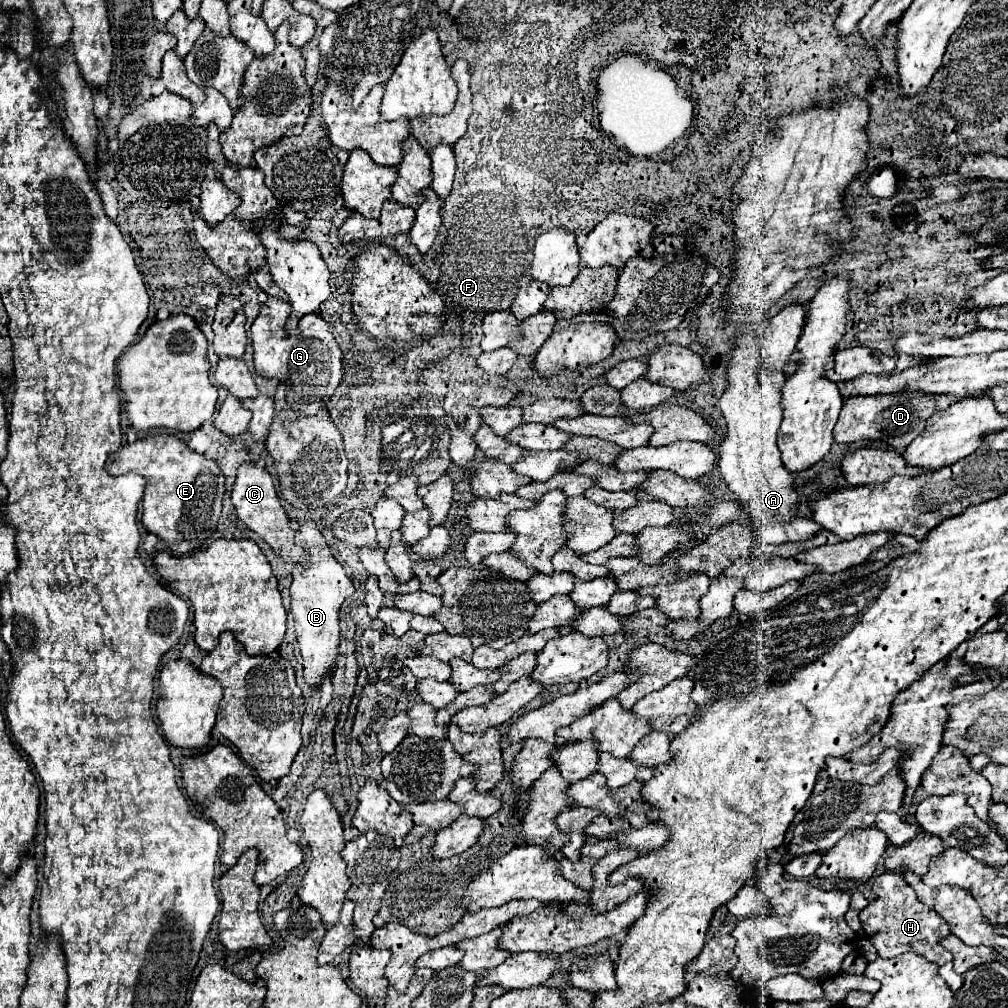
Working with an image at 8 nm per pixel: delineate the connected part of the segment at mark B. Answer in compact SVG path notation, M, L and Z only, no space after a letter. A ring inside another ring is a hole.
M313 519L297 523L295 541L305 549L305 561L309 565L307 569L303 569L299 563L293 567L291 613L295 617L295 633L303 657L305 681L307 685L315 687L321 683L323 675L335 667L339 645L339 609L341 603L349 595L353 595L355 587L347 577L345 569L341 567L341 563L331 555L331 549Z

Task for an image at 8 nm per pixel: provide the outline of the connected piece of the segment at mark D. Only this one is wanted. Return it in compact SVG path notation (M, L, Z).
M899 393L885 397L845 397L839 421L833 429L833 437L837 443L851 443L861 439L879 439L889 447L903 451L919 431L923 431L923 423L935 411L951 405L947 395L921 395L921 393Z

